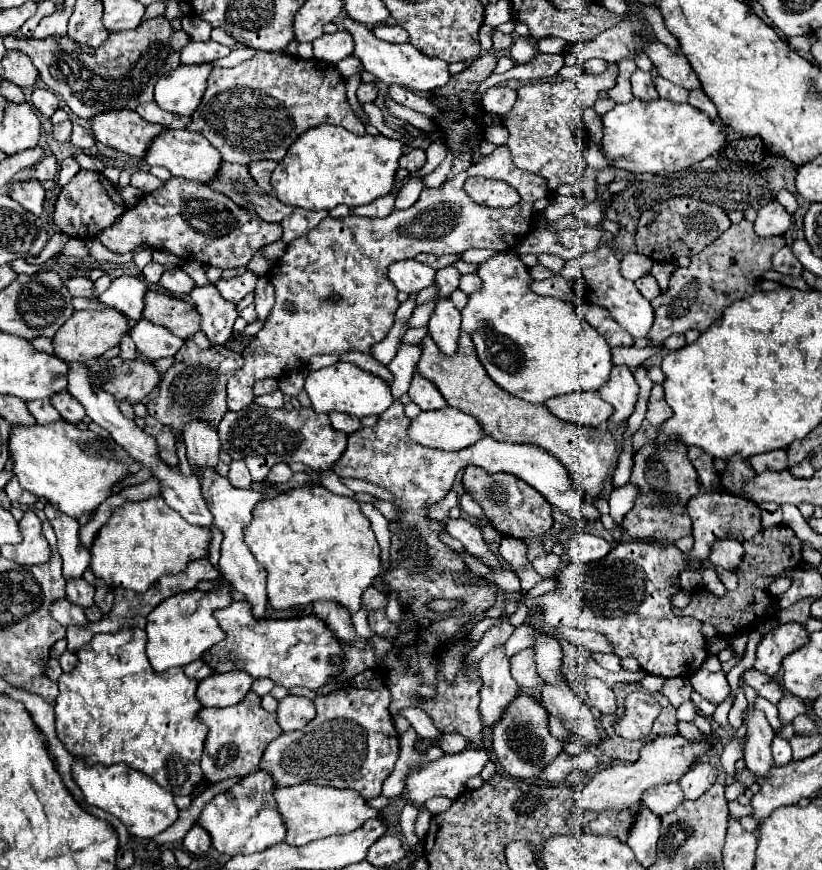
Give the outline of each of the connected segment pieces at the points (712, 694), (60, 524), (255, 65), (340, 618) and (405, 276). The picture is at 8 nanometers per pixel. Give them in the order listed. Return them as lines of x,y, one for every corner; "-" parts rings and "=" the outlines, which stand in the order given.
700,667
692,677
690,677
690,683
694,687
694,691
698,691
704,699
708,699
710,703
714,705
720,705
728,691
730,691
730,685
726,681
726,675
722,671
718,673
710,673
706,671
704,667
=
46,503
44,511
58,537
58,551
64,561
64,567
62,567
64,577
66,579
82,577
82,573
90,565
90,551
82,547
78,541
78,527
80,527
78,521
70,519
70,515
62,515
60,511
54,511
50,503
=
256,51
254,57
242,61
232,69
214,67
208,77
208,89
198,105
196,113
192,115
192,123
188,125
190,131
202,133
222,155
222,159
230,163
252,163
262,159
282,161
288,147
310,127
318,127
322,123
340,125
356,135
364,135
366,129
360,119
354,115
348,99
346,87
340,71
334,65
318,63
318,59
302,59
288,53
262,53
=
326,601
312,603
312,611
316,617
320,617
322,621
328,623
328,627
336,633
338,639
358,643
358,647
366,645
366,641
360,635
356,635
356,631
354,631
352,615
344,607
338,607
338,603
326,603
=
404,259
404,261
394,261
388,267
388,279
396,285
398,291
404,293
418,293
424,287
434,283
436,271
432,267
426,267
418,263
416,259

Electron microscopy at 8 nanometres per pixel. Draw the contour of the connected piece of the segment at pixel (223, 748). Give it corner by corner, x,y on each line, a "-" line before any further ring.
250,691
238,705
224,709
202,709
200,719
208,725
208,737
204,743
202,755
202,773
210,783
218,783
228,777
250,775
258,771
258,763
262,759
264,749
270,741
274,741
282,729
276,723
276,715
268,713
260,705
260,697

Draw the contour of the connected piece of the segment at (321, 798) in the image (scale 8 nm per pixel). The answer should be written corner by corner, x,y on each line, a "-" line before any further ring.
300,783
292,787
276,787
274,801
282,821
286,825
286,843
288,845
306,845
316,839
324,839
330,835
346,835
364,825
366,819
382,817
378,809
372,809
356,791
352,789
334,789
320,787
312,783

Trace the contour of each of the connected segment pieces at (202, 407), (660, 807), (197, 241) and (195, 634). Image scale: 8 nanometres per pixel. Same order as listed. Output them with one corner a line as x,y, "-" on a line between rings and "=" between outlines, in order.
186,341
174,357
174,365
164,373
158,387
158,395
146,403
148,415
156,417
164,425
168,423
174,433
182,433
184,423
188,423
190,419
204,419
216,427
228,411
226,381
242,367
242,363
244,357
240,353
228,351
226,347
200,349
192,341
=
666,783
666,785
658,785
658,787
652,787
648,789
642,799
640,799
650,811
654,811
654,815
664,815
664,813
670,813
674,811
682,801
684,801
684,795
678,787
678,783
=
178,177
166,181
166,185
152,191
152,195
144,195
134,209
128,209
114,225
98,233
102,245
116,253
150,245
154,249
166,249
184,261
200,261
220,269
248,265
260,247
280,241
280,237
280,223
266,223
204,183
=
220,575
214,581
212,591
188,591
188,593
178,593
166,601
162,601
150,615
148,615
148,643
146,643
146,653
150,659
150,665
154,667
156,673
162,673
170,667
184,667
196,659
202,657
204,651
208,651
212,645
220,643
226,633
220,629
218,621
214,619
216,609
224,609
232,603
232,587
230,583

